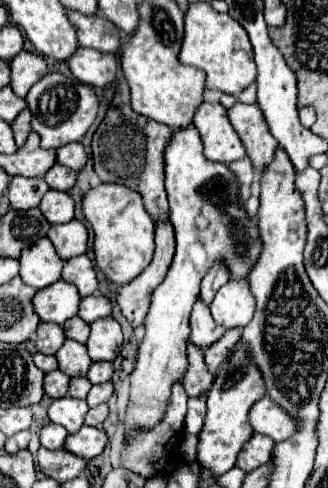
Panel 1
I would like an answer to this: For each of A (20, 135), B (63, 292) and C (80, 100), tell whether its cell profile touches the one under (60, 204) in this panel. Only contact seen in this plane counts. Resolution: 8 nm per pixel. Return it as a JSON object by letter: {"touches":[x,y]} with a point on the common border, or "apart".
{"A":"apart","B":"apart","C":"apart"}

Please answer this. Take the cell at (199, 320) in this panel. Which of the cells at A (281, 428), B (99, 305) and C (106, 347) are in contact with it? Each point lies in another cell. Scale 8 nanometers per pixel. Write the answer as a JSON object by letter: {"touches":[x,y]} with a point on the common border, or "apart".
{"A":"apart","B":"apart","C":"apart"}

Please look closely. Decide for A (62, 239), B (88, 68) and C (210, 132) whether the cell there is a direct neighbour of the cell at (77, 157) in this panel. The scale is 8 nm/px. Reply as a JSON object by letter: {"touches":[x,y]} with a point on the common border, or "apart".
{"A":"apart","B":"apart","C":"apart"}

